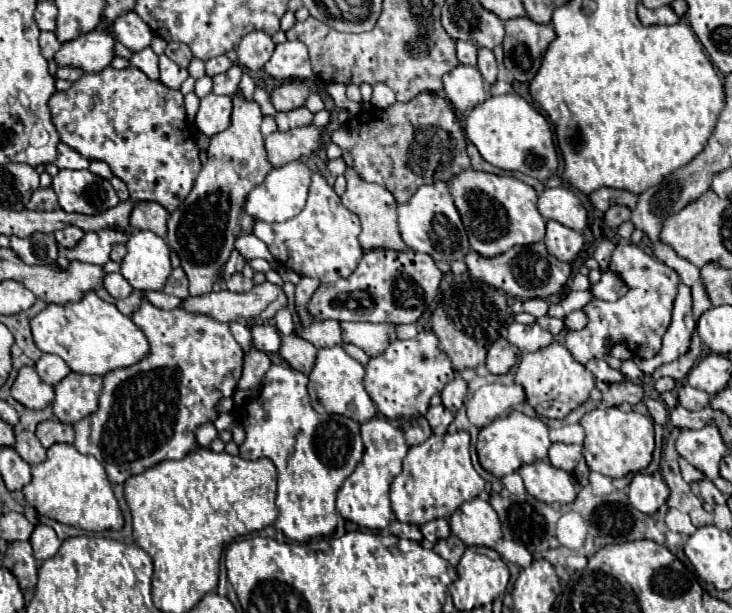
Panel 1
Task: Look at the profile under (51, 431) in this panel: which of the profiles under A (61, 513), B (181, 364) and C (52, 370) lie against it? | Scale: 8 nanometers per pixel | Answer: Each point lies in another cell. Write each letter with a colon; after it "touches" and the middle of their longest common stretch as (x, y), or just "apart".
A: touches (60, 442)
B: touches (74, 433)
C: apart

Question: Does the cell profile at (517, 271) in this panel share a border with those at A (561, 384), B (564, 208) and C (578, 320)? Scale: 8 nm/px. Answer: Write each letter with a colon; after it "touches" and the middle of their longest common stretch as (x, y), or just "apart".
A: apart
B: apart
C: apart

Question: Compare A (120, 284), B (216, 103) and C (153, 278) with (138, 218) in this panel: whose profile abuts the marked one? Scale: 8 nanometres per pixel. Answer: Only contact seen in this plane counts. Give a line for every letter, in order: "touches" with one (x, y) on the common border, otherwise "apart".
A: apart
B: apart
C: touches (149, 231)

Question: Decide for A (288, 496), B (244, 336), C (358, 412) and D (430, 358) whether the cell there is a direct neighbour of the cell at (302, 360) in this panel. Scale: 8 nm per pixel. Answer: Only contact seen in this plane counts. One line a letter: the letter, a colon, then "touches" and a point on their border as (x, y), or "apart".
A: touches (297, 370)
B: apart
C: touches (314, 361)
D: apart

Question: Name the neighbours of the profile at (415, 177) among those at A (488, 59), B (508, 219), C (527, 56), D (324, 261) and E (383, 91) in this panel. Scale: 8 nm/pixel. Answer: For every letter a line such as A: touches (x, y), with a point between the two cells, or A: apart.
A: apart
B: touches (459, 172)
C: apart
D: apart
E: touches (384, 108)

